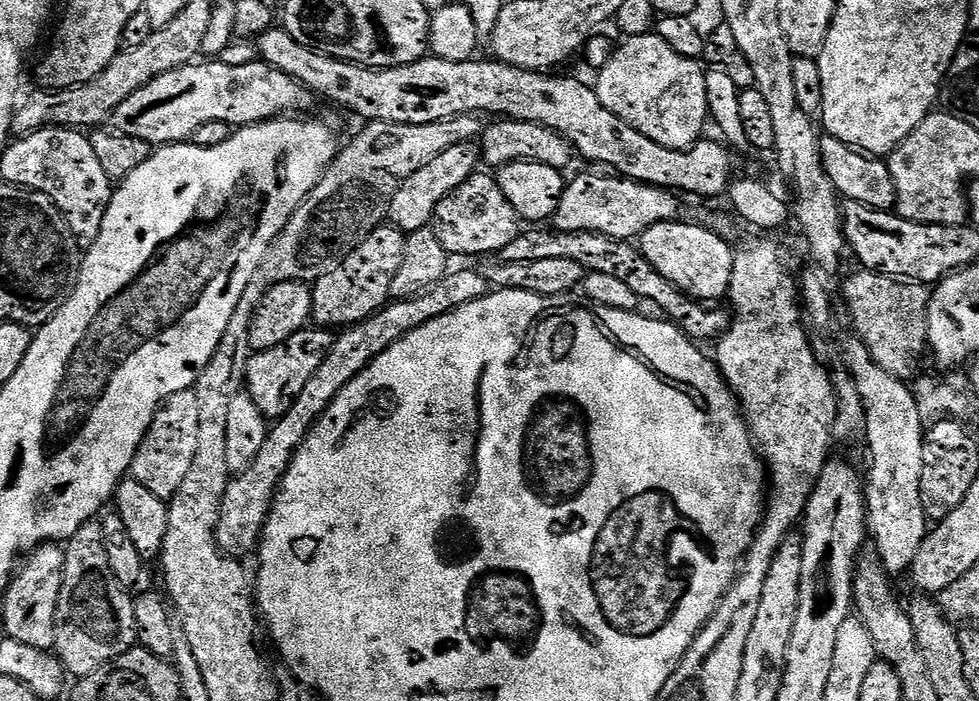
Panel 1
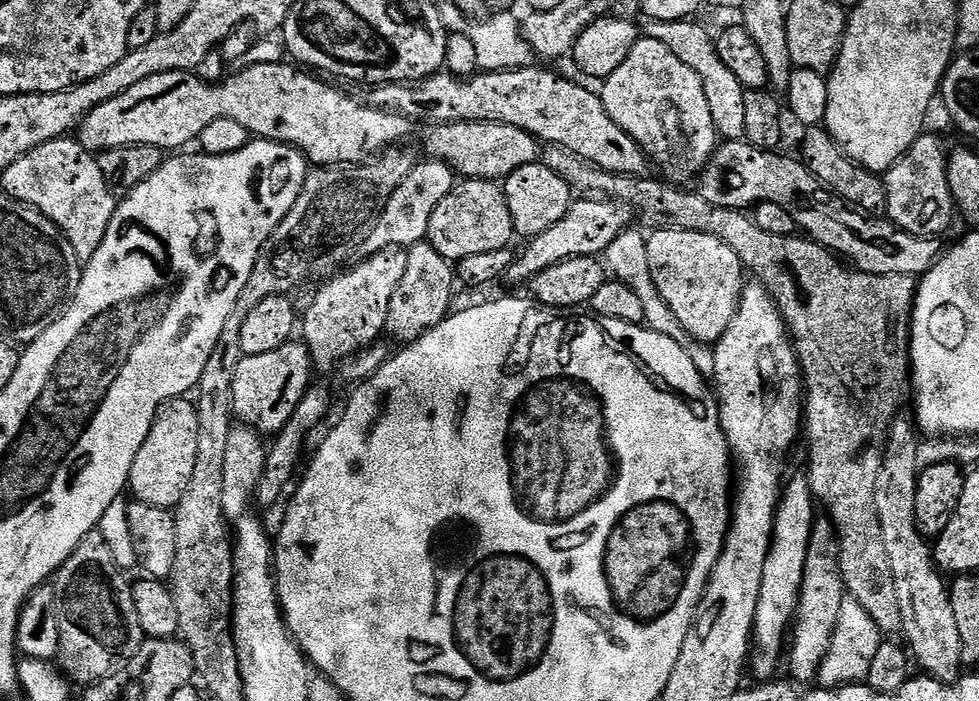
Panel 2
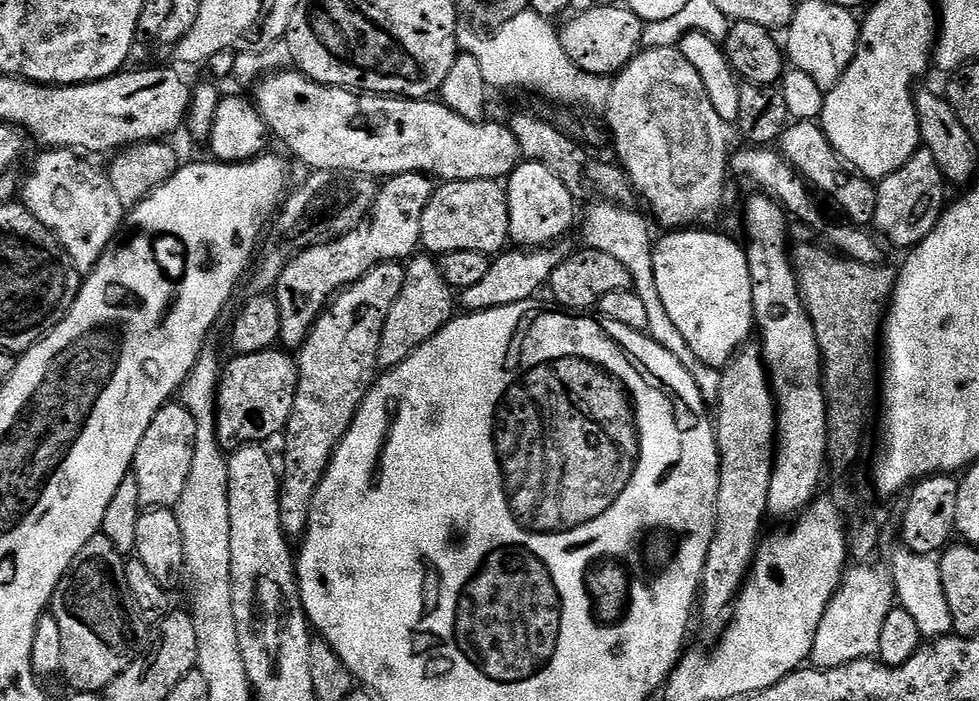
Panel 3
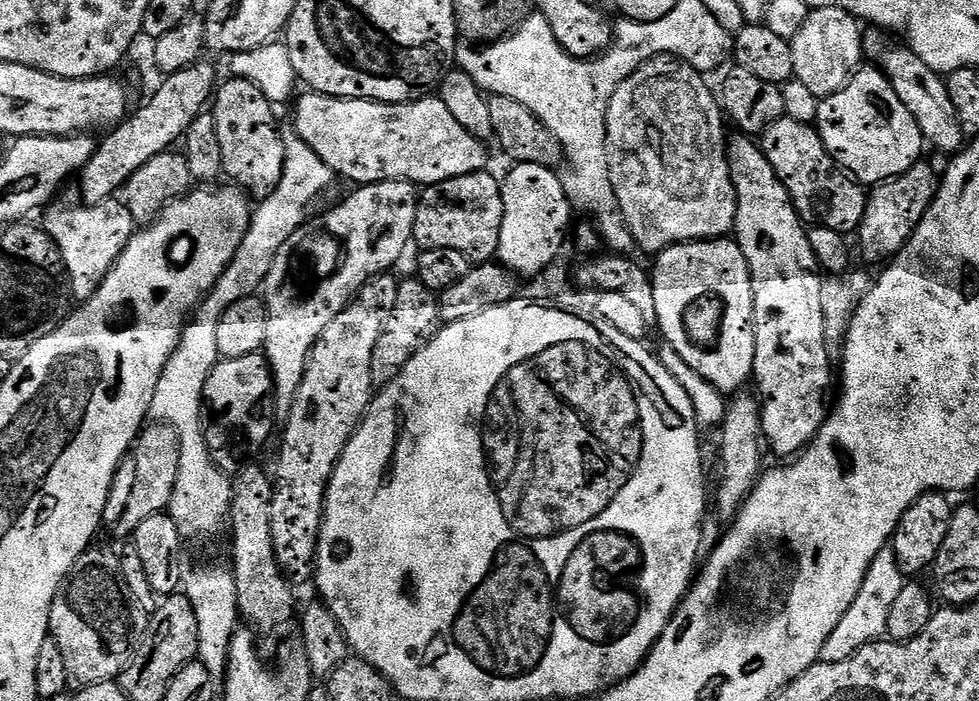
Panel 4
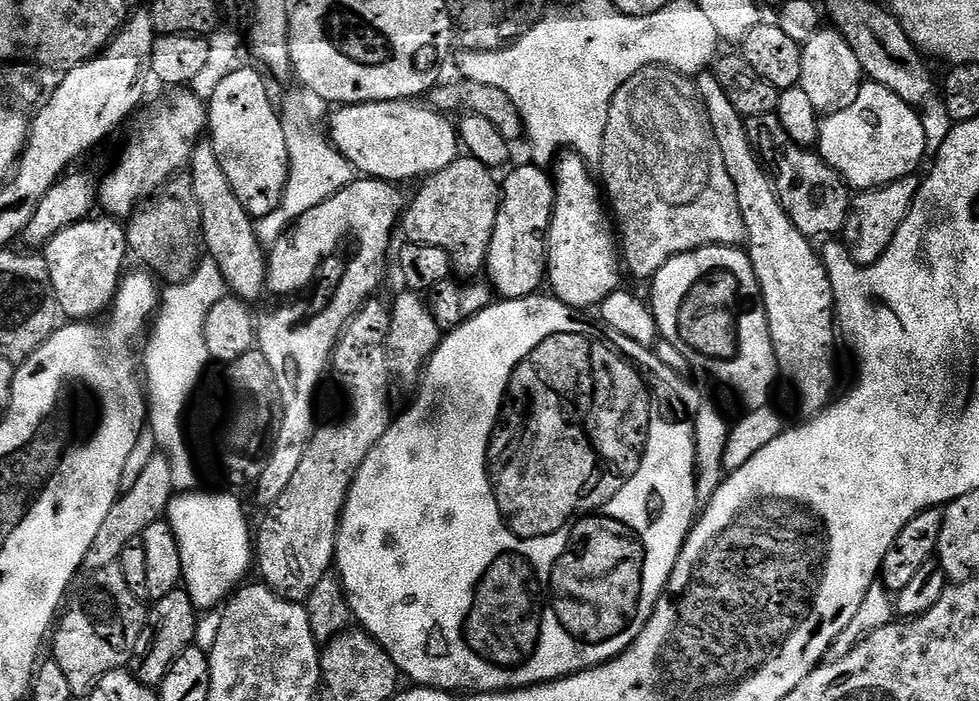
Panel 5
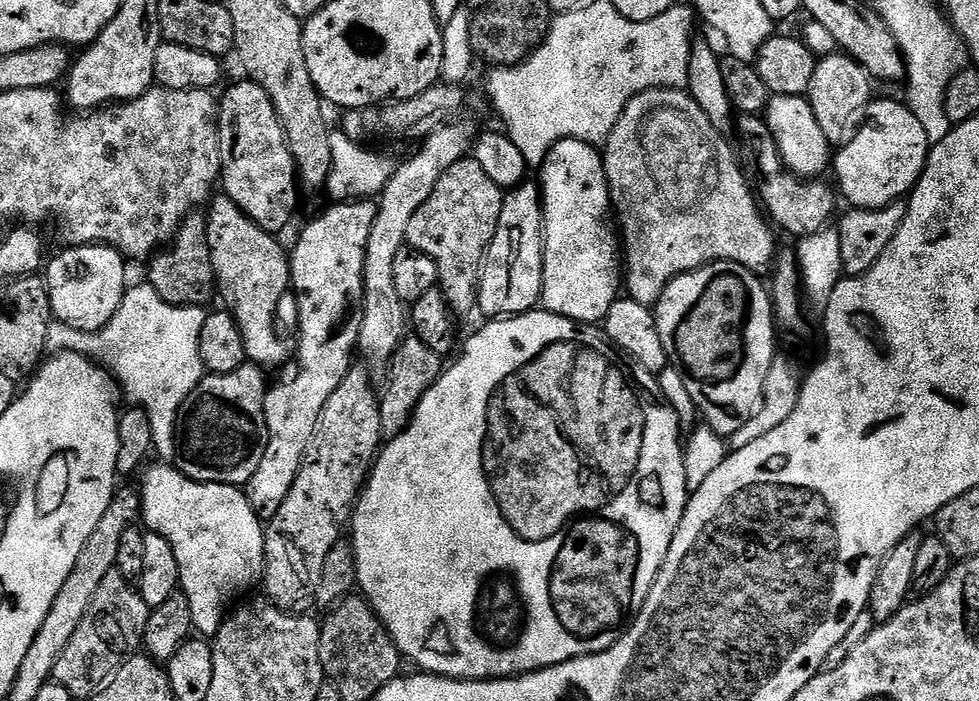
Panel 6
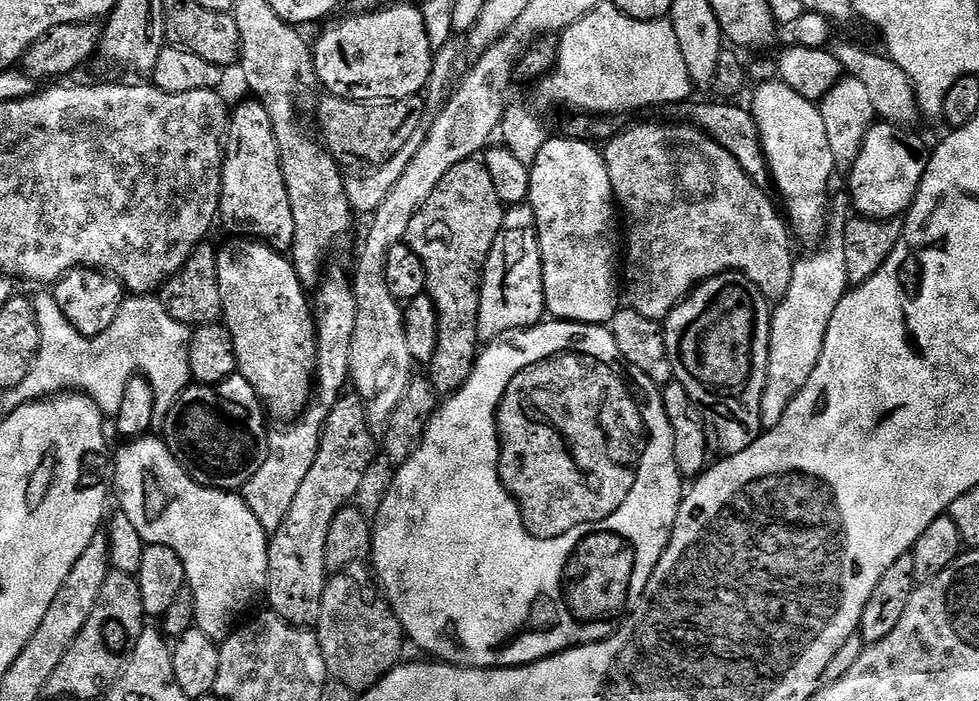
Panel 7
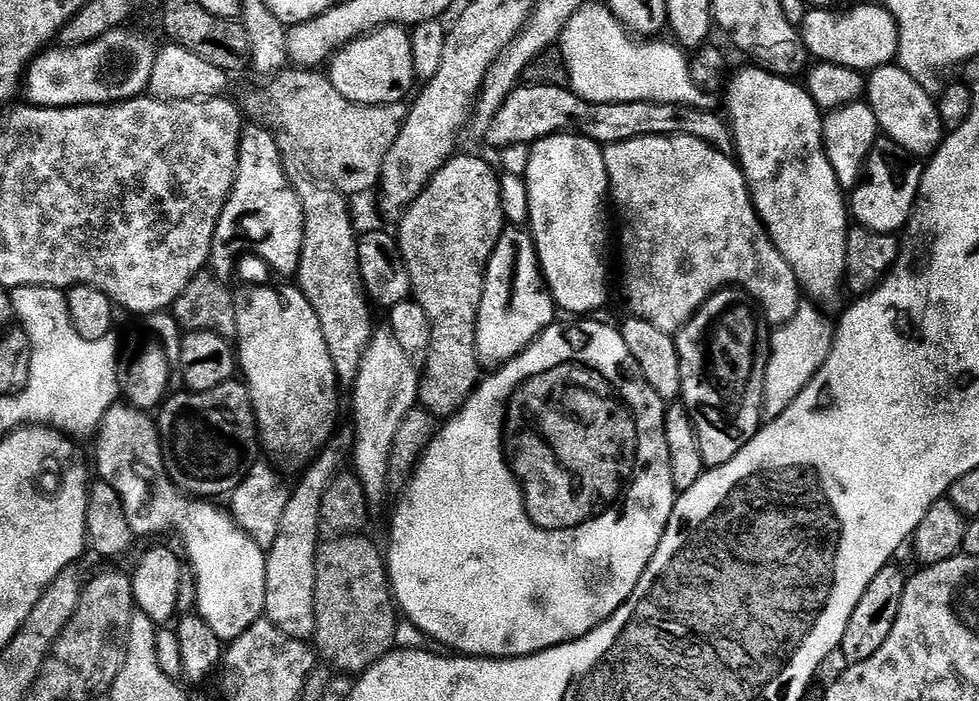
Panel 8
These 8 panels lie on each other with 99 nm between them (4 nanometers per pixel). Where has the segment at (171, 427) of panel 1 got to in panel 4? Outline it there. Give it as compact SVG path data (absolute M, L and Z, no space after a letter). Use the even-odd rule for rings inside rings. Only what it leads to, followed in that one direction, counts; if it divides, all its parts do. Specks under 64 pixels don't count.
M152 422L141 431L135 445L137 477L134 478L134 494L126 506L126 514L114 525L114 532L120 536L131 537L146 522L146 518L161 515L167 509L178 482L178 470L182 458L182 446L175 429L163 422ZM152 424L152 425L151 425Z

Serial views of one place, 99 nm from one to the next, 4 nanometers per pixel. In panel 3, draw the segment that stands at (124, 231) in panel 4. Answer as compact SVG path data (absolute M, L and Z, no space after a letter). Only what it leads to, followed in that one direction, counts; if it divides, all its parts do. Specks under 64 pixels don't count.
M48 148L41 152L44 153L28 172L29 180L25 184L23 181L22 203L42 226L56 234L75 268L81 274L87 274L121 235L126 210L107 171L100 169L99 172L88 161L91 159L70 148Z

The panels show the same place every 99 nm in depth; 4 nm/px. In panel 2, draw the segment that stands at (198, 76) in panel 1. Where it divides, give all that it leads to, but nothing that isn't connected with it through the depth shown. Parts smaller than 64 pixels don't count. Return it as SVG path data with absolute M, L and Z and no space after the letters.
M289 63L250 65L229 75L218 84L202 82L202 78L198 78L195 71L154 74L154 78L138 82L138 86L130 86L130 90L118 94L118 98L110 98L110 102L94 106L94 110L86 114L78 129L80 145L93 154L131 144L180 150L183 149L180 148L183 144L188 144L191 140L192 143L199 141L202 130L206 130L210 122L218 118L234 118L234 122L242 122L242 126L246 126L246 130L253 137L277 140L280 144L299 148L313 165L343 166L359 164L383 152L385 148L399 145L411 134L414 124L407 117L400 116L397 112L384 112L381 108L373 108L367 102L359 104L354 97L347 96L320 80L314 80L310 77L313 75L299 67L290 68L287 64Z

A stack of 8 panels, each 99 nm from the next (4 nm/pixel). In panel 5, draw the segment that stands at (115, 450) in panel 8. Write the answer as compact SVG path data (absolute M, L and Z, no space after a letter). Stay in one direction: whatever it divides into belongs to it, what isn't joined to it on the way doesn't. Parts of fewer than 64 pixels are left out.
M184 490L173 495L168 504L166 519L174 530L178 550L182 554L182 584L190 594L198 610L216 610L227 601L228 597L241 587L244 575L254 568L254 532L248 529L248 516L236 496L227 496L224 492L200 492Z

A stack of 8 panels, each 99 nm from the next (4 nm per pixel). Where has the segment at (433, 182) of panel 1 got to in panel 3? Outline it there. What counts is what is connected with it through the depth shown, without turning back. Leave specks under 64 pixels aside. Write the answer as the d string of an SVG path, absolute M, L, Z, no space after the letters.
M423 172L385 179L377 191L374 206L368 211L368 217L357 228L350 230L345 236L339 236L337 240L299 252L284 267L274 295L280 319L279 343L285 349L299 350L304 347L308 333L315 328L320 313L349 284L358 282L380 264L407 261L421 247L420 219L433 191L433 181Z

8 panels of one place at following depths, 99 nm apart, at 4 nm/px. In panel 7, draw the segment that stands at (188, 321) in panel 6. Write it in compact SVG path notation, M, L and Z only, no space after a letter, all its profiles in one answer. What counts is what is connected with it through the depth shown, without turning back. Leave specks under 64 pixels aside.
M40 290L40 293L37 294L37 296L34 296L34 299L32 300L32 305L34 306L34 314L38 318L38 338L40 339L40 348L36 351L36 358L37 360L40 361L40 364L37 364L35 360L33 360L32 365L36 367L36 372L32 371L31 369L29 370L30 373L32 373L32 376L29 376L28 373L26 374L25 380L28 381L28 384L25 384L22 381L22 384L24 385L24 388L20 388L20 400L23 400L24 402L24 396L32 396L36 400L36 392L45 392L48 398L51 398L57 394L63 394L66 392L82 392L84 393L85 396L89 396L92 401L96 403L96 405L100 408L100 411L104 413L105 417L108 418L115 418L116 415L118 414L118 406L122 406L122 398L126 394L126 386L128 385L129 382L131 382L132 377L139 374L144 377L144 379L148 380L151 382L152 387L158 390L158 408L161 413L166 413L170 410L170 406L174 406L174 402L178 397L184 392L184 389L189 387L190 381L192 380L192 371L190 370L190 362L188 361L188 342L190 339L190 328L189 325L183 324L182 322L178 322L174 318L170 318L170 314L164 309L162 306L162 302L152 294L132 294L125 299L124 304L120 309L118 310L118 318L114 318L114 323L111 324L110 330L106 330L102 334L98 334L97 336L83 336L82 334L78 334L78 330L74 330L74 326L70 326L70 322L66 322L66 314L62 314L62 310L58 310L58 302L54 302L54 298L52 297L51 291L48 290Z

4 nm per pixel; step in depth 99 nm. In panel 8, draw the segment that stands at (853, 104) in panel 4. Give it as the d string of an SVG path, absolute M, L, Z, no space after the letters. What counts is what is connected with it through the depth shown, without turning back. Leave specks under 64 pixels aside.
M887 138L877 139L868 156L866 171L850 192L850 216L861 228L875 232L903 233L912 217L916 195L924 177L925 165L911 152Z

